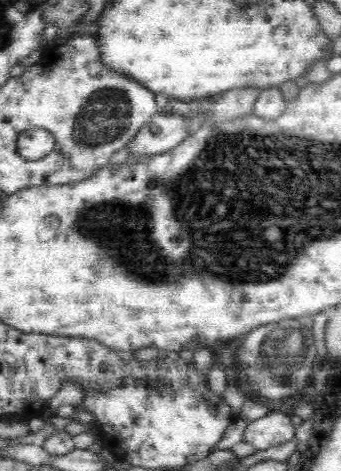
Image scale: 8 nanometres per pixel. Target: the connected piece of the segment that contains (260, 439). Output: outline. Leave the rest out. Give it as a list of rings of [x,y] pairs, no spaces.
[[[275,410],[264,417],[247,422],[242,442],[262,450],[293,438],[294,429],[287,415]]]

